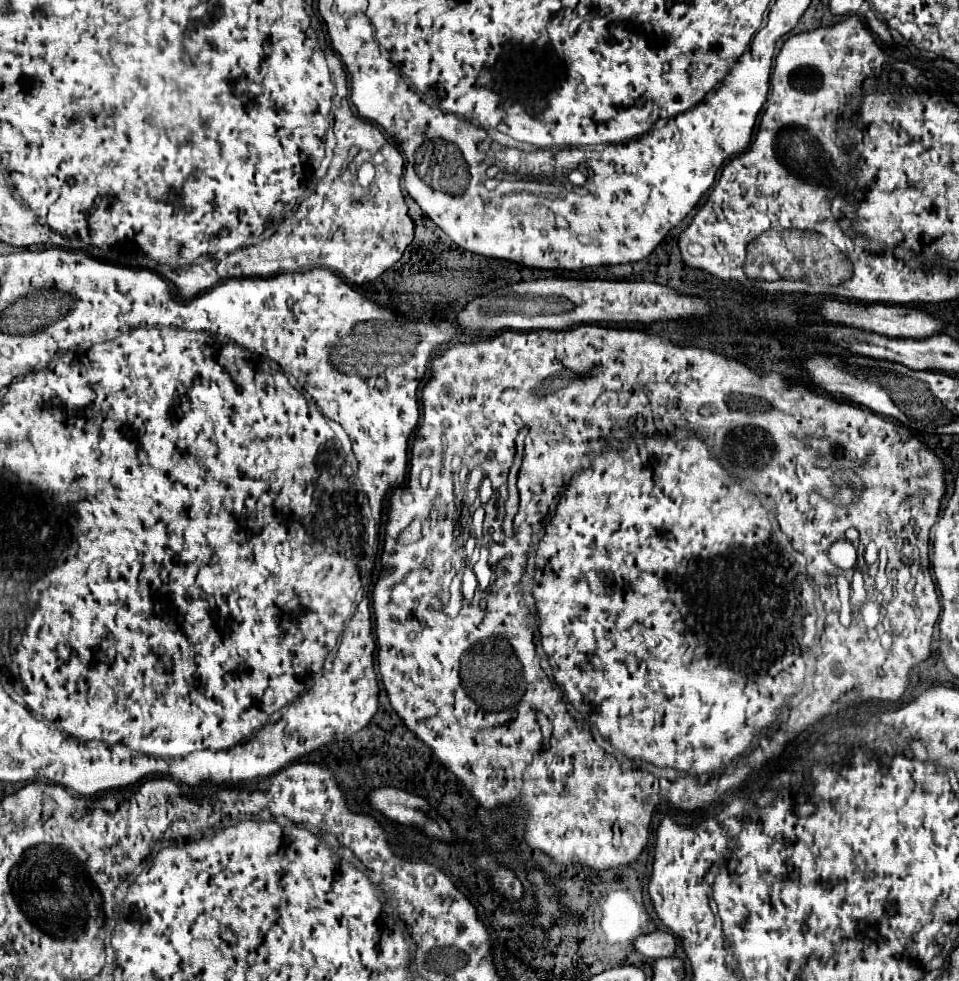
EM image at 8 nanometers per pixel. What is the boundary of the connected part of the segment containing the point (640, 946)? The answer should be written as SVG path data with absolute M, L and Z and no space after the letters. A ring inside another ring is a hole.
M654 931L654 933L638 937L634 941L634 947L638 953L652 957L652 959L672 957L676 951L676 937L668 931Z

